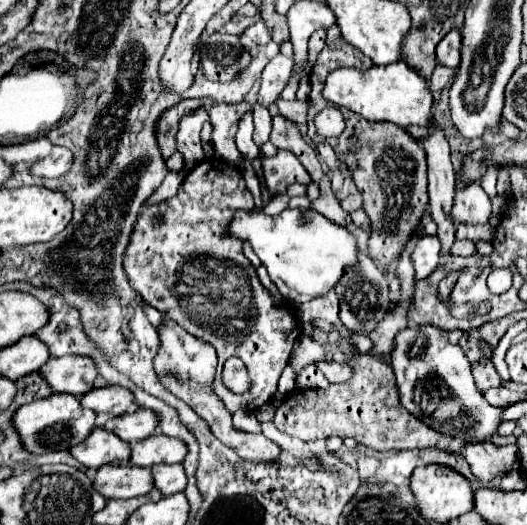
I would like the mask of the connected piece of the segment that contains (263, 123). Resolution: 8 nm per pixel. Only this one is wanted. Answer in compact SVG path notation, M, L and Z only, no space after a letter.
M256 105L252 113L254 122L254 143L256 143L256 145L262 149L262 145L270 141L272 117L269 110L264 109L262 105Z

